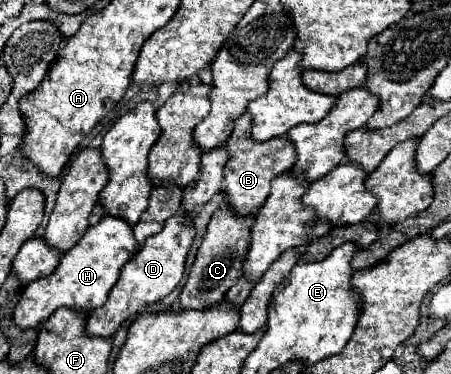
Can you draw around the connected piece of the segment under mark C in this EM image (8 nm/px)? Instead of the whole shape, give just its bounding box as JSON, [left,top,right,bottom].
[180,208,254,310]

